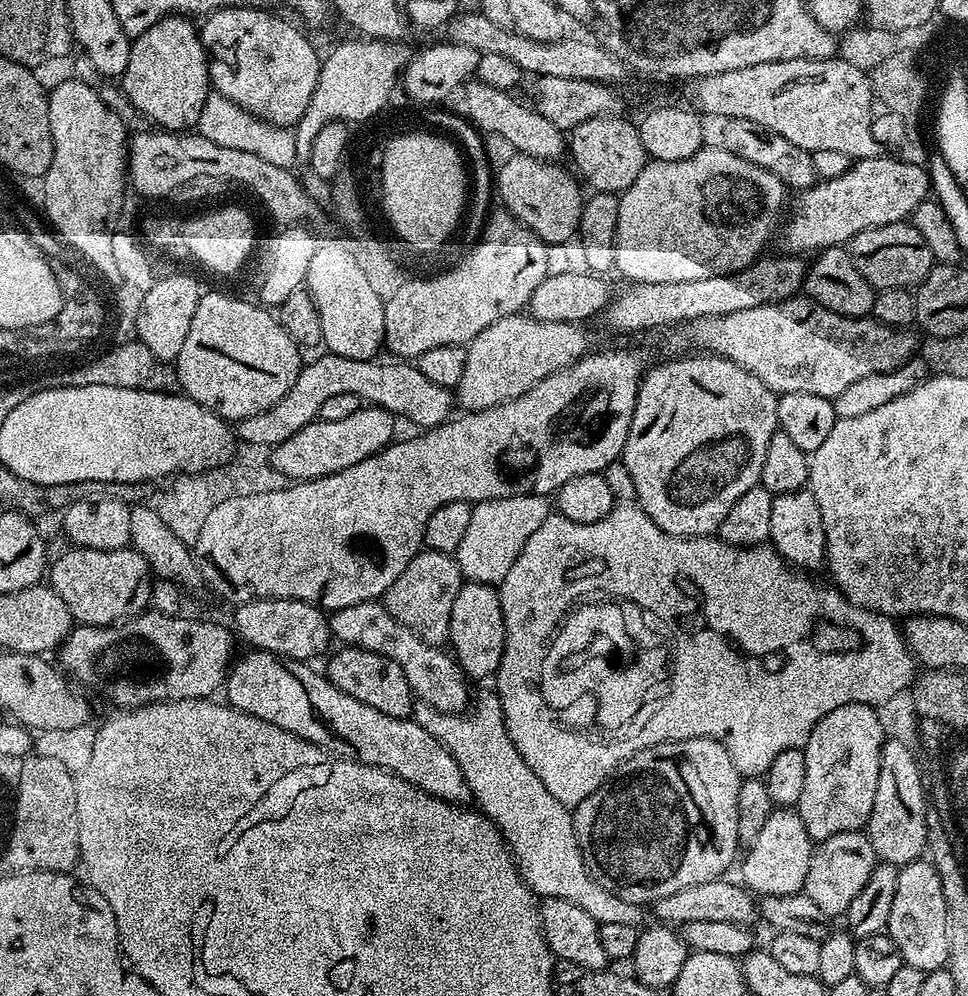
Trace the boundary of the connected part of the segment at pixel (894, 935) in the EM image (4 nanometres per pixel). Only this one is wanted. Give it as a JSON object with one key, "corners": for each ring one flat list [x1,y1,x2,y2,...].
{"corners":[[927,858,911,860,909,864,900,868,886,931,894,946,898,946,903,963,925,973,947,965,946,898,942,898,940,875,931,860]]}

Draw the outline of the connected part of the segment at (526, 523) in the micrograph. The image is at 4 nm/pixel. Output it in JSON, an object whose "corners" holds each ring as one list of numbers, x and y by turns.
{"corners":[[511,496,473,503,470,527,454,553,461,577,474,584,499,586,510,574,510,566,514,566,518,554,522,554,522,546,526,546,530,534,546,522,549,514,547,496]]}

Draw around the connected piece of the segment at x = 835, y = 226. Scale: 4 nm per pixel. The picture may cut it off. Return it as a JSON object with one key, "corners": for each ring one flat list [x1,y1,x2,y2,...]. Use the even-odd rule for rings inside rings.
{"corners":[[881,154,855,161,836,178,820,180,812,187,803,189,797,196,800,197,792,208,792,217,784,228,783,251,788,254,812,254,817,250,847,245,848,241,854,238,854,234,862,230,907,221,914,209,922,201,929,199,930,187,925,165,902,162,897,160,895,155]]}

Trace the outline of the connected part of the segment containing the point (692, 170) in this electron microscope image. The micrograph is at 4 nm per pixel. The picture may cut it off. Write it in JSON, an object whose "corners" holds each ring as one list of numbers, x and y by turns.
{"corners":[[705,146,698,149,690,158,682,158,678,162,662,162,649,159,645,163,642,174,634,178,634,182,622,193,619,193,620,205,618,206,618,226,616,227,616,267,617,273,625,276,625,281,634,284,646,282,694,282,697,278,714,278,718,274,734,274,765,255,768,239,776,228,776,219,784,208,784,192,786,185,774,174,752,165,745,158,740,158,730,153,723,146,711,148]]}

